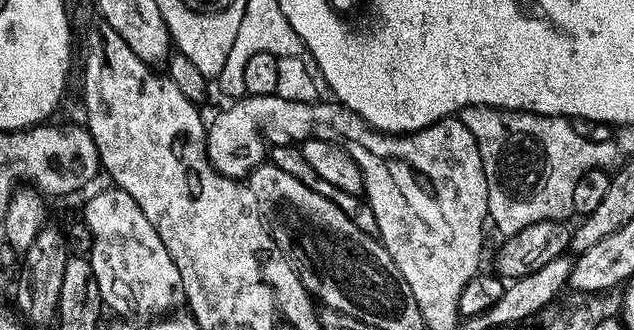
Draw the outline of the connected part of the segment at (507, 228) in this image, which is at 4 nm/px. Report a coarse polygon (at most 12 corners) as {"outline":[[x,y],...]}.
{"outline":[[471,106],[461,121],[503,236],[567,222],[593,150],[568,119]]}

